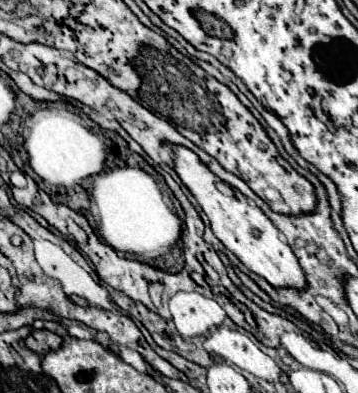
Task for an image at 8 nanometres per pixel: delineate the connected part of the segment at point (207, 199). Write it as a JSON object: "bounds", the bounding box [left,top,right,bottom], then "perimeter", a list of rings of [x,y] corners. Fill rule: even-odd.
{"bounds":[173,145,307,291],"perimeter":[[[173,145],[175,153],[177,153],[177,165],[175,171],[181,177],[181,181],[187,185],[187,189],[193,193],[193,197],[197,199],[197,203],[201,205],[201,209],[205,211],[205,215],[209,217],[211,223],[211,231],[215,233],[215,237],[247,267],[251,269],[255,275],[263,277],[269,285],[273,285],[275,289],[295,289],[295,291],[303,291],[307,287],[307,279],[303,275],[301,265],[297,263],[295,253],[291,251],[291,247],[287,243],[283,243],[279,239],[279,231],[277,227],[267,219],[267,215],[257,207],[257,205],[249,205],[249,201],[245,199],[243,193],[239,193],[237,189],[233,189],[231,185],[223,183],[219,177],[215,177],[203,163],[201,159],[187,147],[181,145]],[[257,229],[259,237],[255,237],[251,231]]]}

